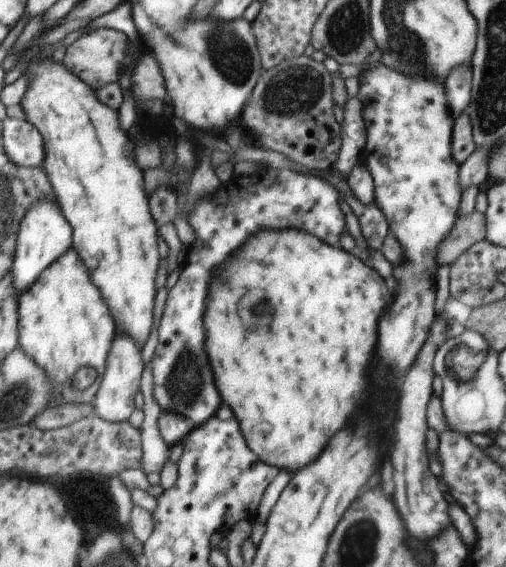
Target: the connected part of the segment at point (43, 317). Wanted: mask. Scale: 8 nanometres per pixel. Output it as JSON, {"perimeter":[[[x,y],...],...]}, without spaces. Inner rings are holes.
{"perimeter":[[[75,249],[67,251],[56,259],[26,290],[20,293],[20,345],[37,363],[40,363],[51,375],[58,397],[53,407],[65,407],[67,404],[92,405],[107,371],[109,353],[116,338],[116,325],[111,317],[111,309],[103,299],[99,287],[91,281],[89,269],[81,261]],[[82,367],[91,367],[99,373],[97,381],[87,389],[73,389],[71,385],[74,375]]]}

